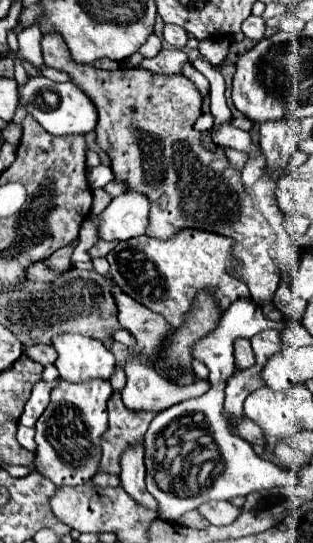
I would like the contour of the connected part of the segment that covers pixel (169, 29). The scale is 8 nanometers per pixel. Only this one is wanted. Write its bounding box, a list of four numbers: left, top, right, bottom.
[164,25,188,49]

